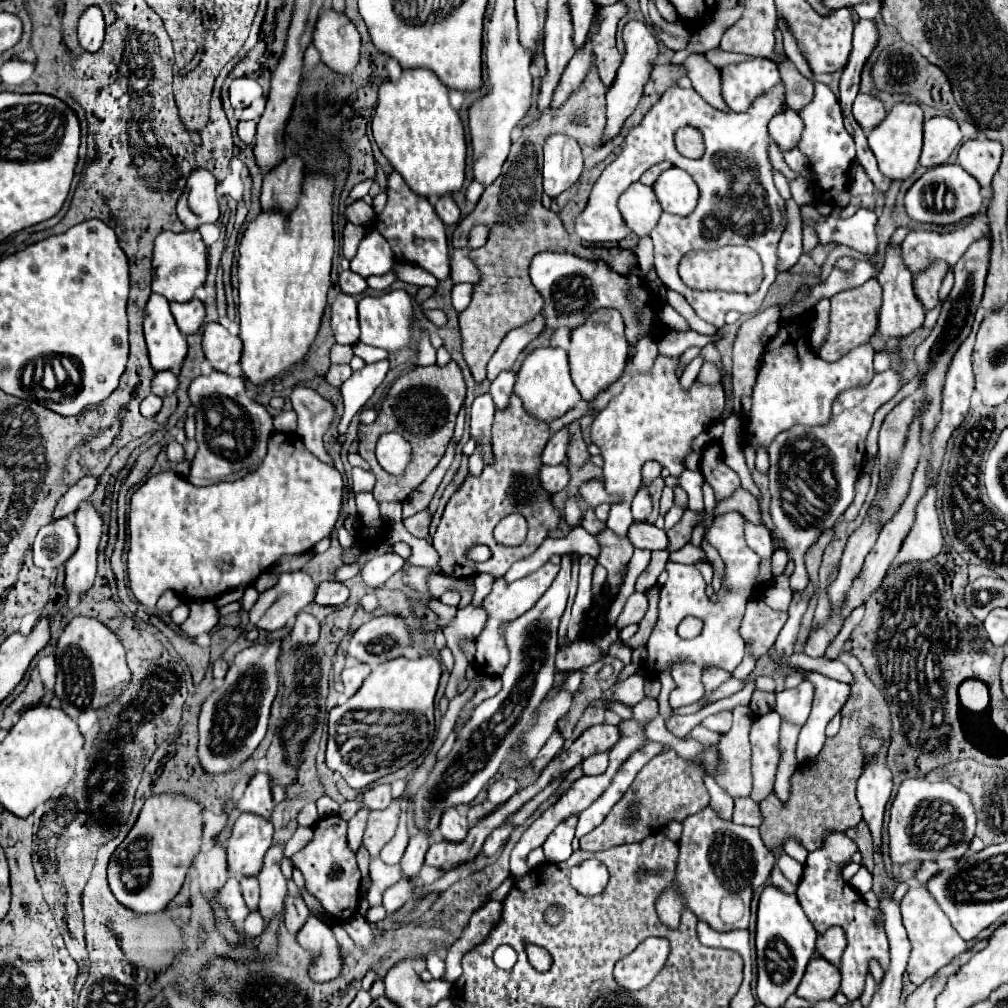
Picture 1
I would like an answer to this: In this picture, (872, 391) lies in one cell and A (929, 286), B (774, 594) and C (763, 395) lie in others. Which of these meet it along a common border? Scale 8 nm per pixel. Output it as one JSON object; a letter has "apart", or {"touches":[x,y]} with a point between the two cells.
{"A":"apart","B":{"touches":[789,584]},"C":{"touches":[830,415]}}

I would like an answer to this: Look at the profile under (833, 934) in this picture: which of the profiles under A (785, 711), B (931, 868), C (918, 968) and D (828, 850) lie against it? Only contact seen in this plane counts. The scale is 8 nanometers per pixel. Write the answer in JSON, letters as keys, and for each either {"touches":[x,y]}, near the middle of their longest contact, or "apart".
{"A":"apart","B":"apart","C":"apart","D":{"touches":[846,939]}}

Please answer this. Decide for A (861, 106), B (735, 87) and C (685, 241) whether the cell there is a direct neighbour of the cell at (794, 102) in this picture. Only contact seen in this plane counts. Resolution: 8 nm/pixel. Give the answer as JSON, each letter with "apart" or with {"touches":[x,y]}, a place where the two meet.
{"A":"apart","B":{"touches":[779,73]},"C":{"touches":[785,92]}}

